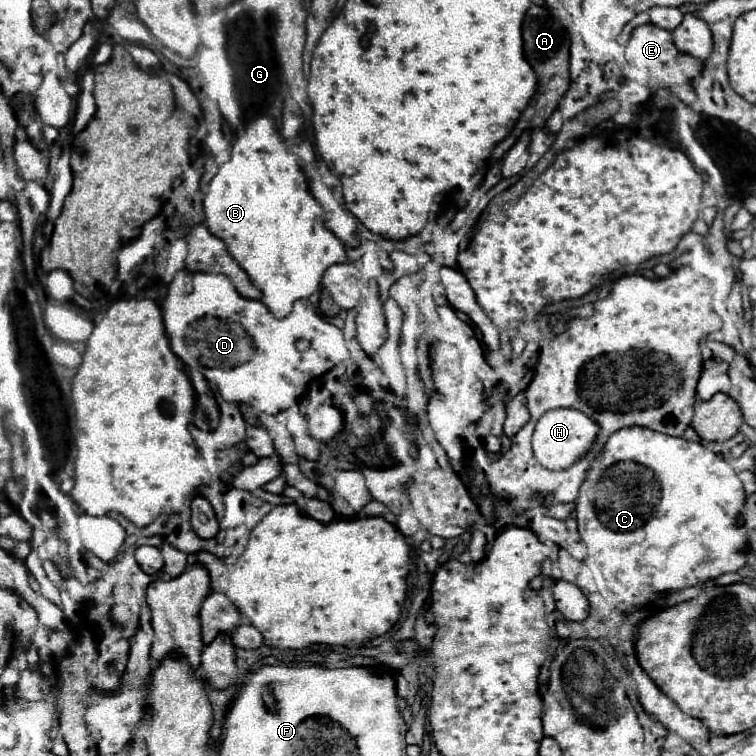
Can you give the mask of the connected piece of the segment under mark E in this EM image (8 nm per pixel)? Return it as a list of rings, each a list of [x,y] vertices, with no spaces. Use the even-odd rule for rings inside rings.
[[[646,23],[646,25],[640,25],[632,31],[630,35],[630,41],[626,45],[626,61],[640,69],[642,75],[640,75],[640,83],[646,83],[650,85],[652,89],[656,87],[664,87],[664,89],[670,89],[674,85],[682,85],[684,81],[688,79],[694,79],[700,71],[700,61],[696,57],[690,57],[690,55],[684,55],[680,53],[674,43],[672,43],[672,35],[652,23]]]

